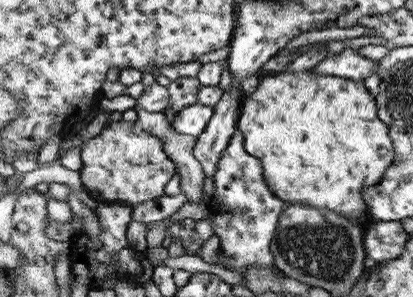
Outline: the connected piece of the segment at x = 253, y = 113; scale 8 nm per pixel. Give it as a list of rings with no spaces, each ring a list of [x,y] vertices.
[[[311,70],[283,71],[260,78],[257,90],[243,99],[237,130],[245,136],[246,151],[262,160],[266,182],[275,196],[287,204],[303,203],[329,208],[345,217],[361,218],[365,214],[366,198],[361,198],[363,186],[377,184],[394,162],[393,140],[389,136],[389,127],[378,116],[374,94],[362,81]]]

